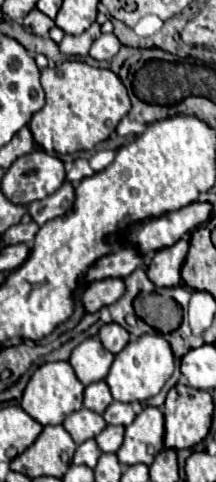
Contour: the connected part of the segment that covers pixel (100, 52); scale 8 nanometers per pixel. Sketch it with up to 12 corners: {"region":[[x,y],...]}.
{"region":[[102,34],[90,48],[94,60],[110,60],[120,50],[114,34]]}

